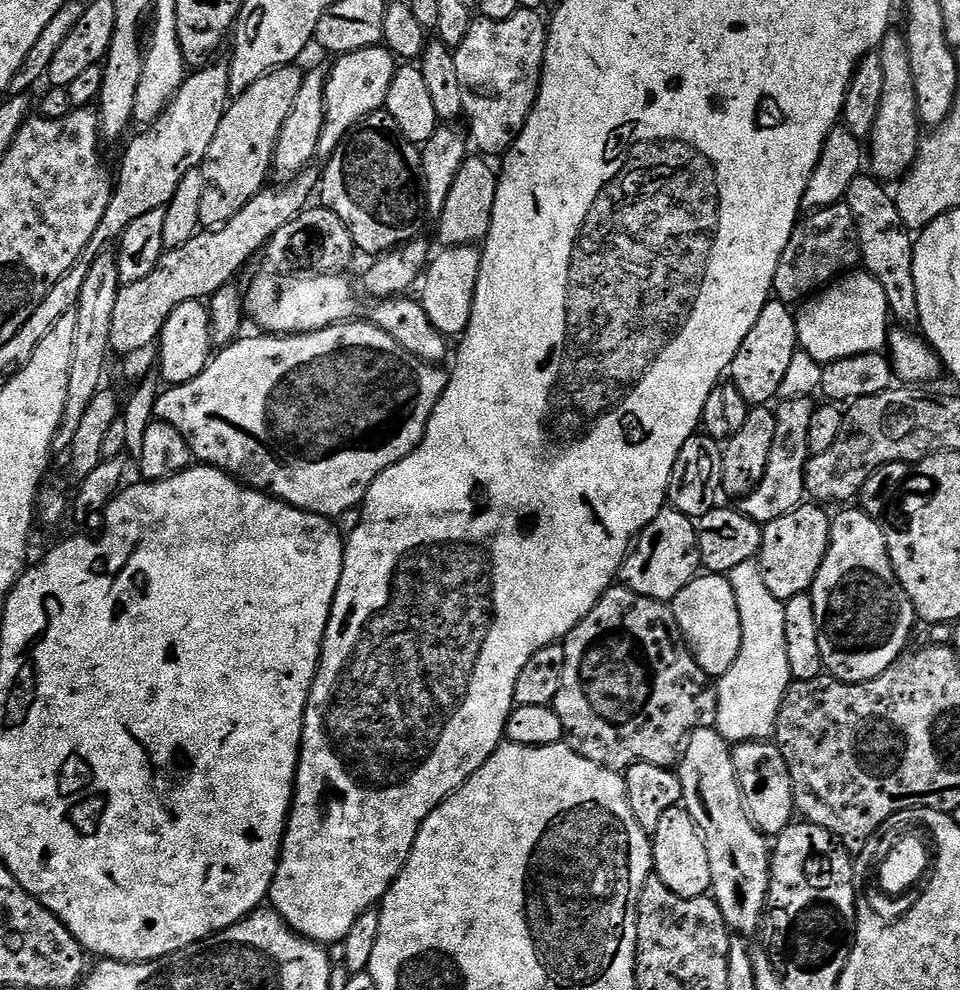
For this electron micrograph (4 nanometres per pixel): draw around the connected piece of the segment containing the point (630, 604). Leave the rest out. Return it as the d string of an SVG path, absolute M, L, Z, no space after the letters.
M613 586L562 643L566 666L562 690L558 690L554 707L562 718L568 747L582 758L618 773L632 764L672 768L679 761L688 737L697 728L715 725L716 684L713 677L698 666L665 601L646 598L623 586Z

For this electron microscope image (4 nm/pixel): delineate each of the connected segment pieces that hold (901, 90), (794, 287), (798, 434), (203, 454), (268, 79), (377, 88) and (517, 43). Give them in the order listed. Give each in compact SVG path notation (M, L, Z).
M896 30L889 31L880 43L878 55L882 62L882 102L878 106L878 118L874 118L874 130L870 137L871 175L880 182L899 181L912 170L912 163L920 152L922 125L917 114L914 78L910 70L908 41Z
M841 202L809 211L790 234L786 250L782 250L772 283L775 299L789 306L799 305L821 288L853 271L860 263L859 234L850 206Z
M799 396L797 400L780 400L775 405L776 433L774 446L770 450L770 462L766 462L766 474L759 486L738 504L738 511L746 514L746 518L755 524L763 526L774 522L782 518L782 514L790 514L805 503L804 472L810 459L808 435L813 407L813 401L806 396Z
M360 323L335 324L317 332L301 332L294 336L283 334L241 335L232 343L223 345L208 361L202 374L198 374L198 378L185 384L165 387L157 398L155 419L170 422L170 426L182 430L182 438L186 438L193 457L199 463L211 464L213 468L221 468L229 476L235 476L241 484L257 488L260 492L271 493L277 500L300 508L303 512L338 518L342 514L346 514L346 510L360 508L374 478L378 478L378 474L382 474L382 470L394 466L394 462L402 462L402 458L409 456L422 442L430 414L434 410L434 406L438 406L448 385L449 377L449 373L445 369L443 372L443 367L427 364L425 360L419 360L414 354L407 352L396 339L390 334L386 334L386 330L382 330L377 324Z
M296 66L273 68L229 103L202 165L204 185L202 207L198 209L201 229L221 228L230 222L269 183L268 172L270 176L273 171L272 154L278 134L282 132L282 122L294 110L294 98L298 98L303 81L304 72Z
M383 46L347 52L335 62L337 64L330 68L328 81L324 83L324 125L317 148L317 153L324 158L332 155L341 138L359 120L384 108L384 99L398 67L397 57Z
M521 10L505 20L473 19L466 38L454 50L470 140L485 157L500 158L507 153L536 105L548 41L546 20L540 15L539 11Z

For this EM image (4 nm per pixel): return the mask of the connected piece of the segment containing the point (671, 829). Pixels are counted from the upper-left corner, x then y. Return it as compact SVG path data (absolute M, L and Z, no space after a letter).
M677 806L666 810L662 814L662 819L658 821L658 830L650 834L652 841L652 866L654 874L674 894L682 898L698 898L709 895L712 886L712 875L710 874L710 854L706 850L704 835L700 832L700 827L690 818L688 809Z

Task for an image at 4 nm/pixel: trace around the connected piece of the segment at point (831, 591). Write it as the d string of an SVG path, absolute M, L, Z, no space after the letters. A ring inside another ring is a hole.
M859 506L845 508L848 508L845 512L831 517L828 553L814 578L810 595L814 602L814 618L818 618L818 647L822 650L825 669L845 684L857 684L878 678L878 674L905 655L904 647L912 636L912 623L917 623L918 617L892 569L883 523Z

